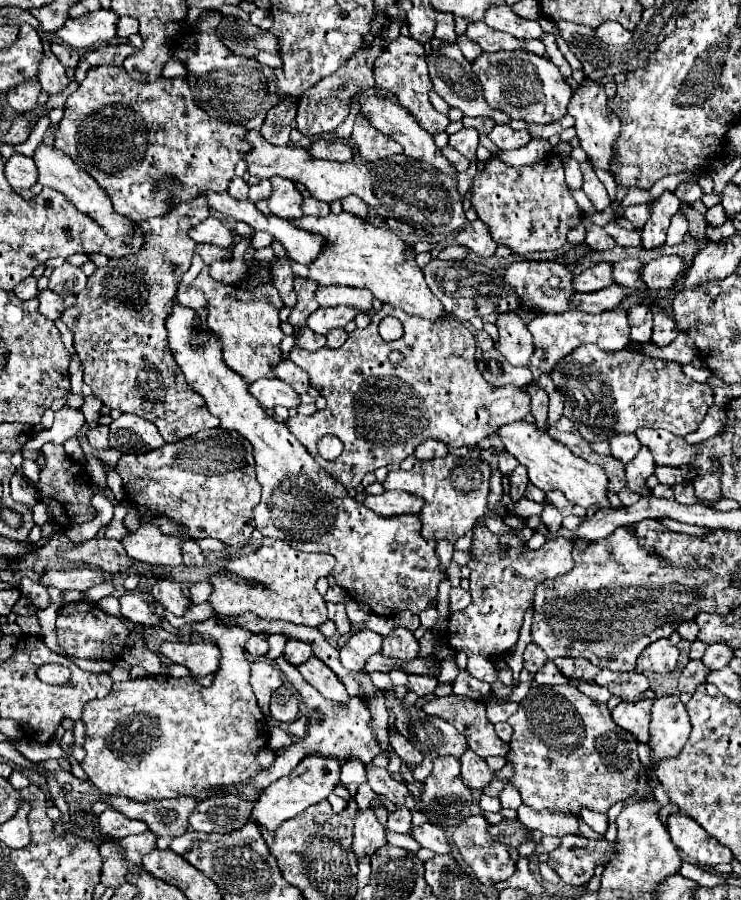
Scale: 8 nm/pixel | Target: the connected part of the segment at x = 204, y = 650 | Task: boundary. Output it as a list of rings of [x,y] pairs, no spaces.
[[[211,641],[203,643],[164,642],[159,651],[173,663],[185,665],[193,677],[205,677],[219,667],[219,647]]]

